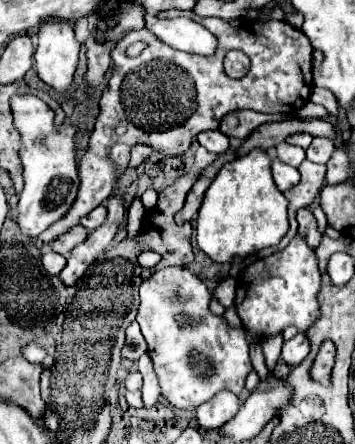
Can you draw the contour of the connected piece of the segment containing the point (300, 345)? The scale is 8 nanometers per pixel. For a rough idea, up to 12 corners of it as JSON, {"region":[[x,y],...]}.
{"region":[[304,333],[282,345],[280,359],[296,367],[308,355]]}

